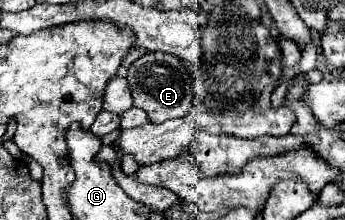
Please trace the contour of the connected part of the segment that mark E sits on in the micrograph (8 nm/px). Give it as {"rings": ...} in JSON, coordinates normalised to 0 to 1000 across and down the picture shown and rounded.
{"rings":[[[426,236],[409,264],[397,264],[374,300],[368,364],[380,391],[391,482],[426,500],[443,564],[467,564],[496,536],[530,536],[559,473],[559,345],[513,255],[496,255],[484,236]]]}

